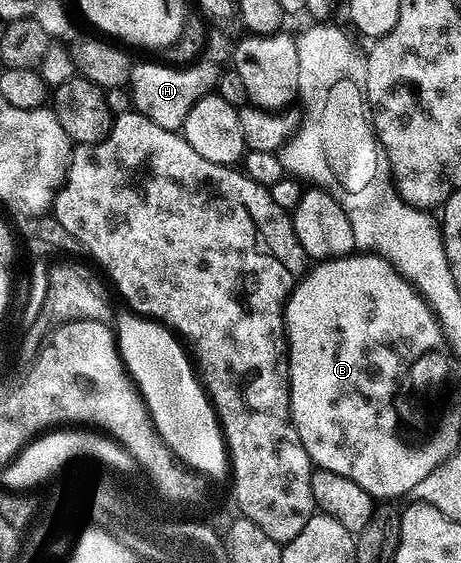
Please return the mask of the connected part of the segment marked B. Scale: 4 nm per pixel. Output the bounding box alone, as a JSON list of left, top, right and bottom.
[284,253,443,501]

